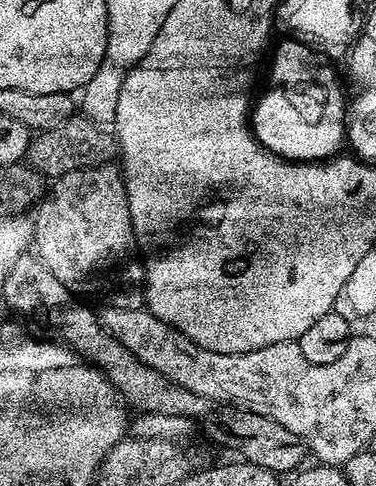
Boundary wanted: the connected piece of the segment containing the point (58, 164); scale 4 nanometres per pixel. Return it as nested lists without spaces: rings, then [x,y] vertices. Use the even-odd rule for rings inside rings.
[[[75,115],[60,123],[60,127],[52,127],[52,131],[37,134],[31,140],[25,160],[30,168],[41,173],[43,178],[57,179],[68,175],[68,171],[111,164],[118,156],[118,142],[109,128],[103,127],[99,122],[89,121],[84,116]]]

